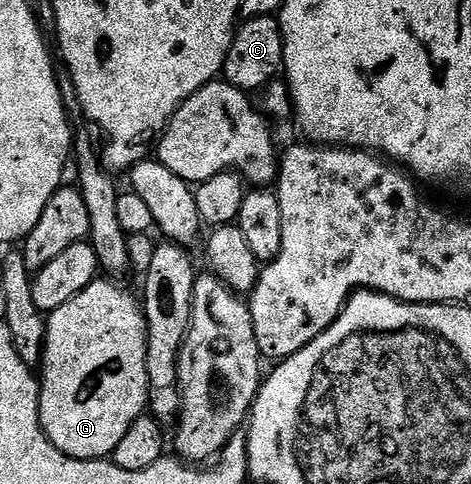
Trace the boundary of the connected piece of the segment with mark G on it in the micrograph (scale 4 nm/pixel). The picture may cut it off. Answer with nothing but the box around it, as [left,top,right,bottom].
[39,279,149,461]

